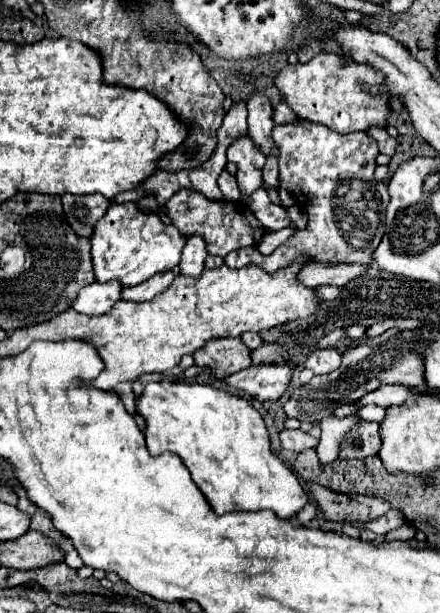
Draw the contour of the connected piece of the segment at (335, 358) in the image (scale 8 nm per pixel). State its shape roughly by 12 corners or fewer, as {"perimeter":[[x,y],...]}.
{"perimeter":[[315,349],[305,367],[315,375],[331,373],[341,365],[335,349]]}

